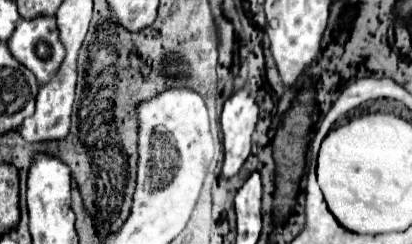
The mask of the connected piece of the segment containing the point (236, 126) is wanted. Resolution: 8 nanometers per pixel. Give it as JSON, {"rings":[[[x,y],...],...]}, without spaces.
{"rings":[[[244,89],[234,93],[224,103],[224,111],[220,117],[224,133],[224,149],[226,149],[226,159],[222,165],[224,179],[234,177],[248,159],[252,147],[250,137],[254,133],[256,121],[258,121],[256,101]]]}

